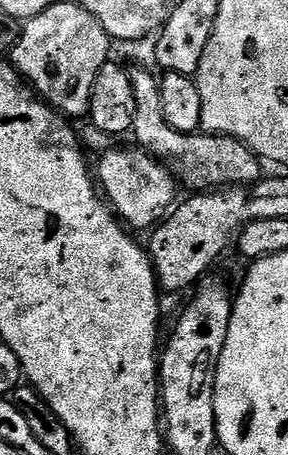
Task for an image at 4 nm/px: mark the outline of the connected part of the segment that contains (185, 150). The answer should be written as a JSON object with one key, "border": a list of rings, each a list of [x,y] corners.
{"border":[[[131,66],[129,73],[132,93],[136,93],[136,121],[132,132],[132,139],[135,141],[133,142],[155,159],[164,161],[181,182],[183,179],[188,186],[194,187],[190,189],[201,193],[219,187],[249,185],[263,178],[263,160],[238,139],[209,133],[185,135],[172,129],[172,125],[164,121],[164,109],[160,106],[159,76],[153,75],[146,67]]]}

